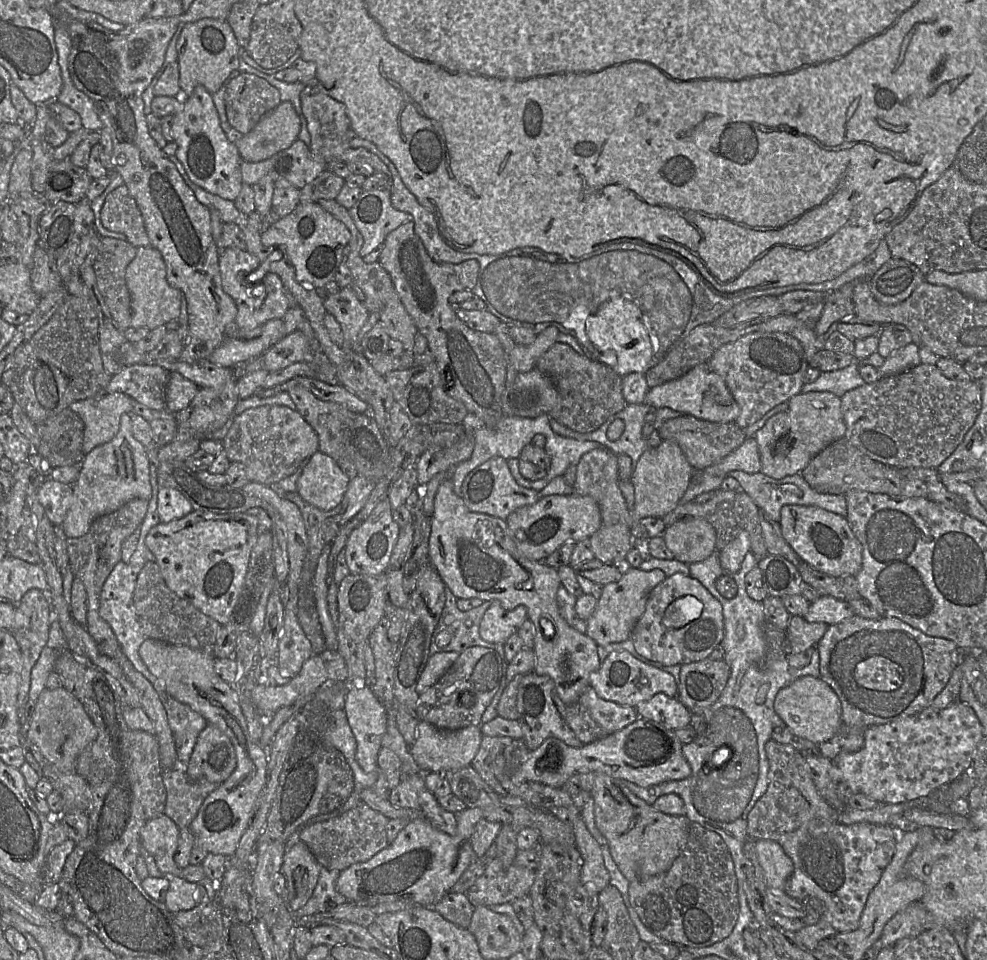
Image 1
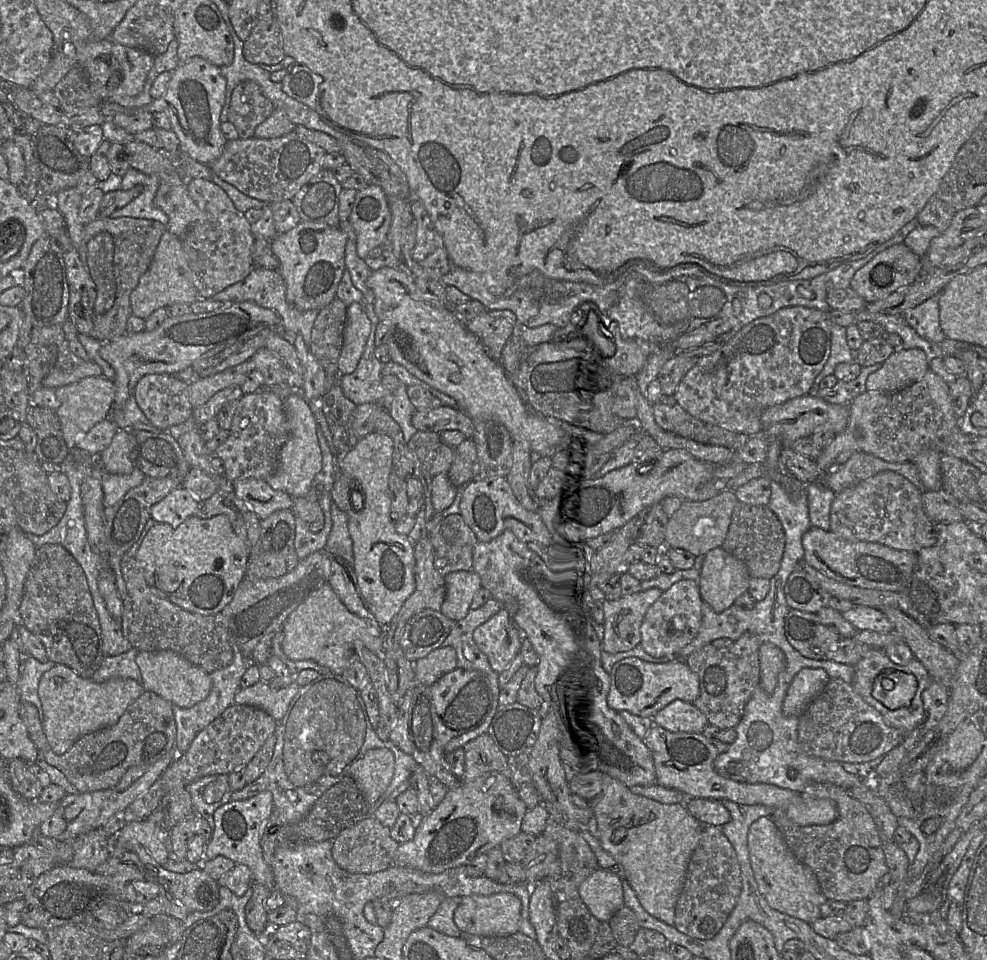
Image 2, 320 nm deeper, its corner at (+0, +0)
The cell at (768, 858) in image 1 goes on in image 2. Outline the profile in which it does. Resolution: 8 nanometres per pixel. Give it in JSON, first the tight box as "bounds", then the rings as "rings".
{"bounds":[747,817,828,923],"rings":[[[760,817],[750,825],[747,844],[759,891],[771,908],[808,923],[822,917],[820,907],[828,899],[822,893],[816,876],[793,855],[769,817]]]}

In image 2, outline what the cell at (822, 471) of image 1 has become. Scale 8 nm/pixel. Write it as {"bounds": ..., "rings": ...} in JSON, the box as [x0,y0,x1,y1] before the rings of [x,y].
{"bounds":[921,489,965,523],"rings":[[[943,489],[922,492],[921,501],[925,514],[934,523],[965,521],[960,512],[961,503]]]}

